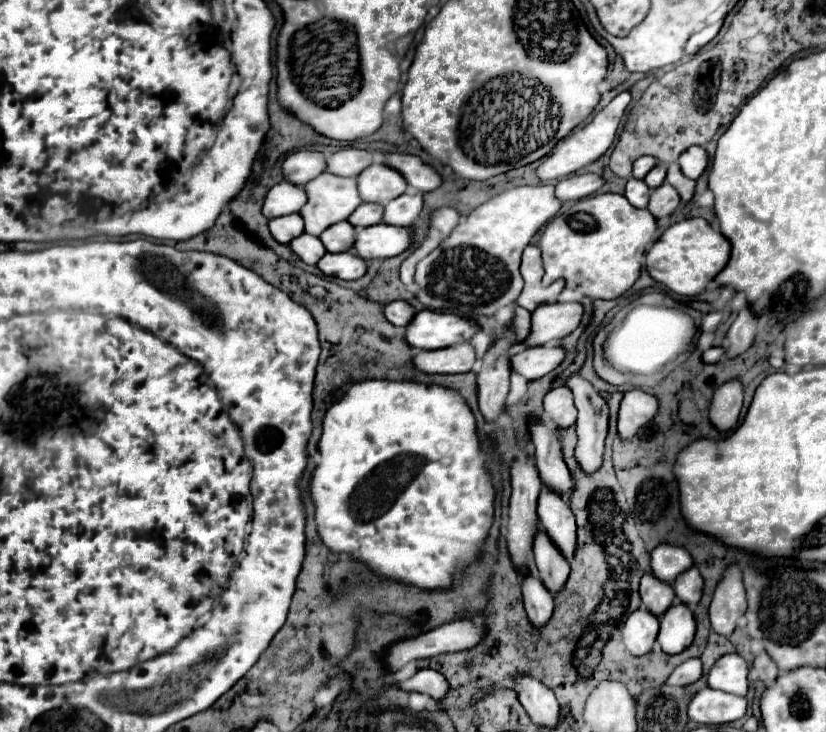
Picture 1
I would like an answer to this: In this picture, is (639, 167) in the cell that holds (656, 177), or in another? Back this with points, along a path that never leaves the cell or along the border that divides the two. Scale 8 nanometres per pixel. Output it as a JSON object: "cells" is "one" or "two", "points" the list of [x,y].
{"cells":"two","points":[[643,179],[658,164],[658,161]]}

